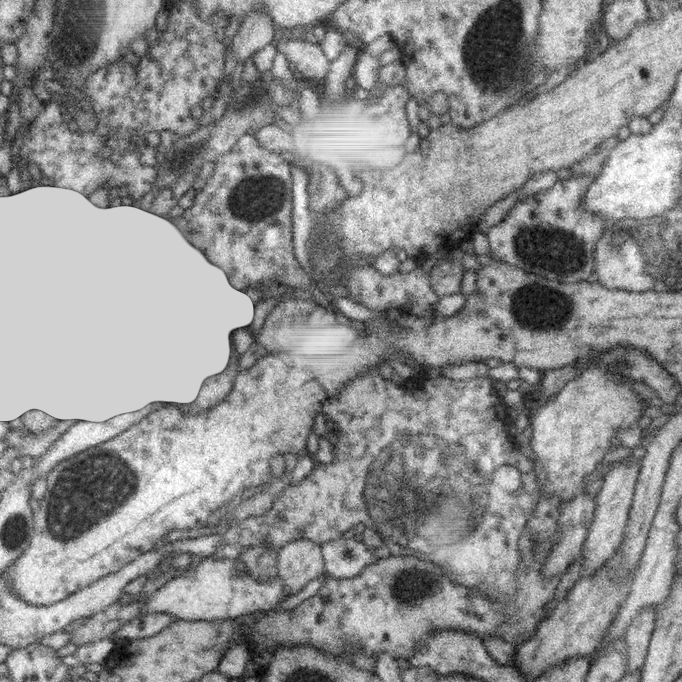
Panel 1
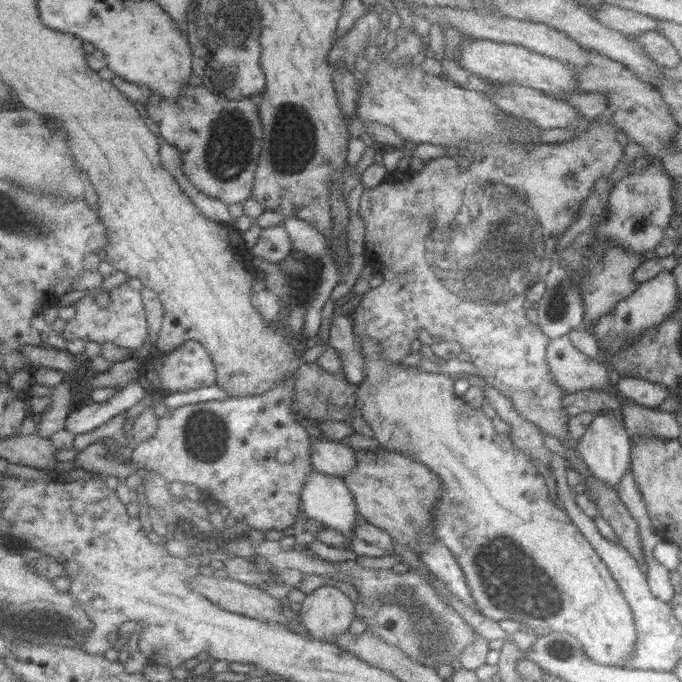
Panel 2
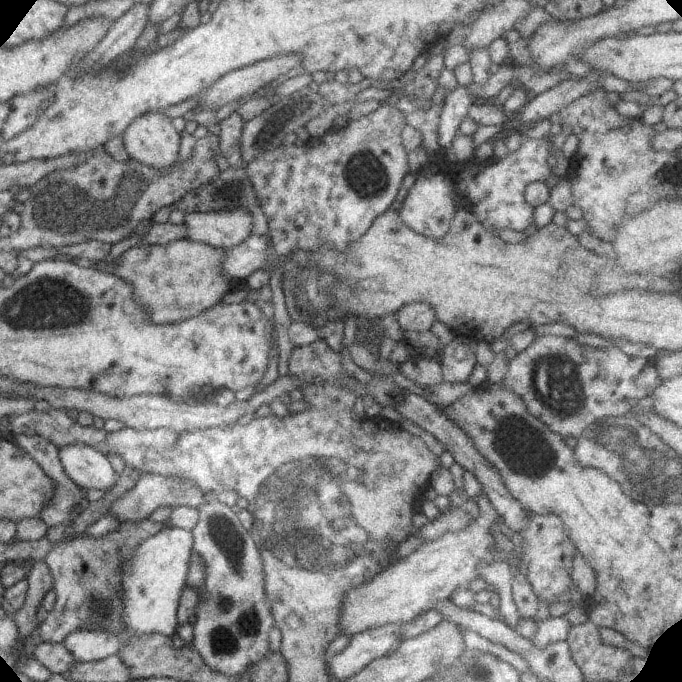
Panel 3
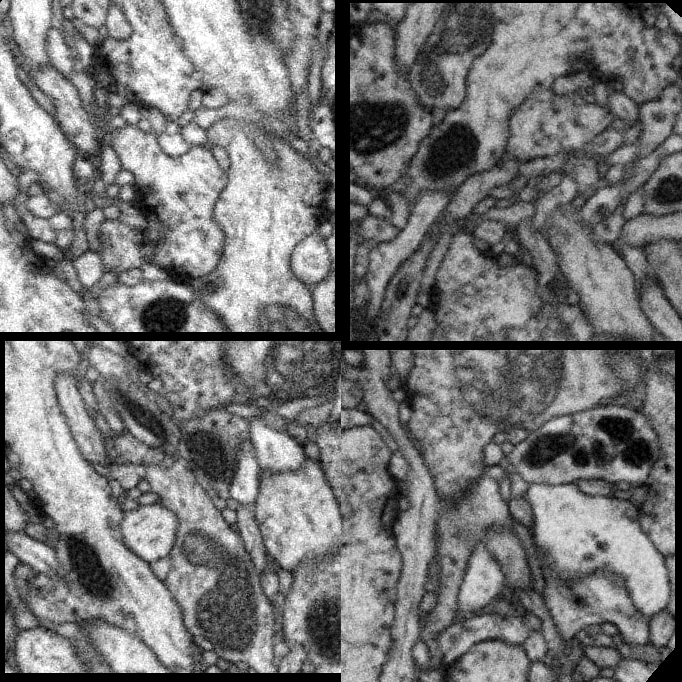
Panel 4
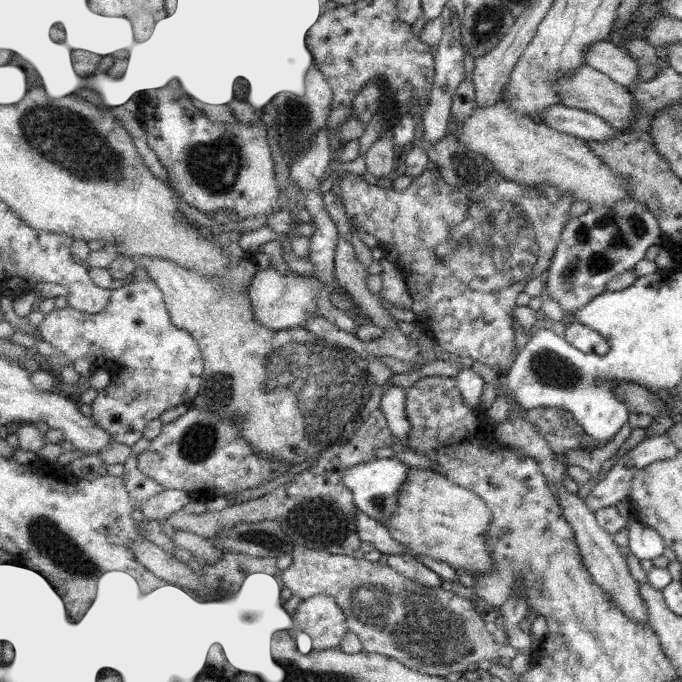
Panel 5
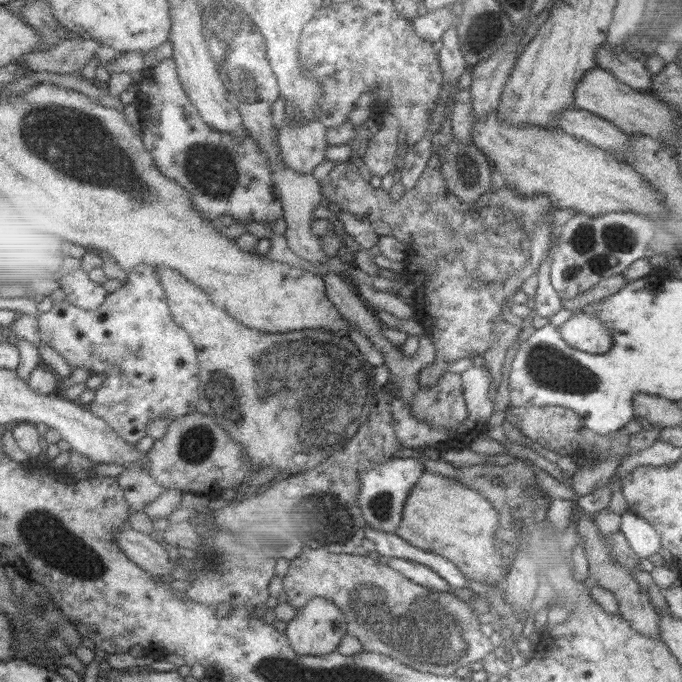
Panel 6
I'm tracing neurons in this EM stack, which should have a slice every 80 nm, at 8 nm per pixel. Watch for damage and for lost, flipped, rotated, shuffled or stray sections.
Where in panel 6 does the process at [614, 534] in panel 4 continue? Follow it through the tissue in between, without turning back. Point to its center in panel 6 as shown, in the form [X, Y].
[657, 325]

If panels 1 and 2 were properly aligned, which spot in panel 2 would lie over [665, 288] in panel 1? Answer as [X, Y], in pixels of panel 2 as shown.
[260, 23]

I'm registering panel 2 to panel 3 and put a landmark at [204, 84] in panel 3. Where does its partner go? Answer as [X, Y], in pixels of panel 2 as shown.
[247, 617]

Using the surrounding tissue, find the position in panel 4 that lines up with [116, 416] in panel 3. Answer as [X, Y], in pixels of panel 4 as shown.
[421, 571]

